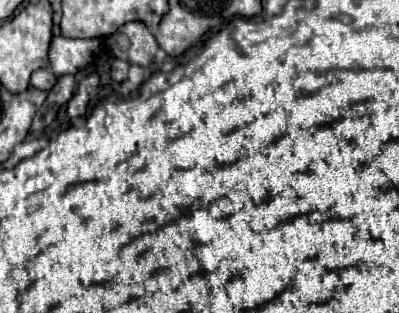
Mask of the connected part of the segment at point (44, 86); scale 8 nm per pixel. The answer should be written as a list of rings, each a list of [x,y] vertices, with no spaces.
[[[36,70],[36,72],[32,74],[30,84],[32,84],[34,88],[38,88],[38,90],[46,90],[46,92],[48,92],[48,90],[54,88],[56,76],[54,76],[50,70]]]

